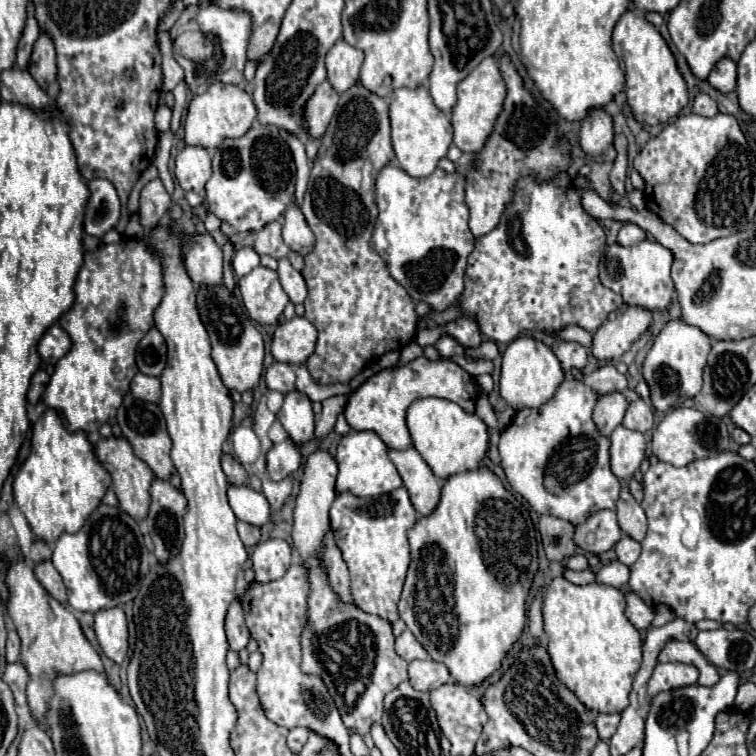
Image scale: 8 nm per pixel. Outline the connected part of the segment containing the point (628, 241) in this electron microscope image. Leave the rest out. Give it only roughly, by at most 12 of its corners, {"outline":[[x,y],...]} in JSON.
{"outline":[[624,223],[618,243],[636,245],[646,231],[634,223]]}

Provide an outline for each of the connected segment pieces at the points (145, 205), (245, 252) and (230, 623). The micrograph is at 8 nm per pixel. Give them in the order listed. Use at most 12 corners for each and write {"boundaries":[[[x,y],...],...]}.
{"boundaries":[[[160,179],[142,189],[142,227],[158,225],[172,201]],[[240,247],[234,253],[232,267],[238,277],[248,275],[260,265],[252,247]],[[238,601],[226,613],[226,637],[232,651],[248,645],[250,635]]]}

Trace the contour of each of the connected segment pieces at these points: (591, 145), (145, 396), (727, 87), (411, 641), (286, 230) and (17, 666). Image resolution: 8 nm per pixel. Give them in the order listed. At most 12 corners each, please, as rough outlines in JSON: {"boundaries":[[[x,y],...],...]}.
{"boundaries":[[[594,107],[580,121],[580,145],[602,155],[612,145],[614,123]],[[136,373],[130,393],[136,399],[158,403],[160,379]],[[720,59],[708,83],[724,95],[736,89],[736,63]],[[408,629],[396,639],[396,653],[408,663],[428,659]],[[296,201],[284,213],[284,243],[300,255],[314,249],[314,233]],[[8,663],[4,681],[16,705],[26,705],[28,671],[22,663]]]}

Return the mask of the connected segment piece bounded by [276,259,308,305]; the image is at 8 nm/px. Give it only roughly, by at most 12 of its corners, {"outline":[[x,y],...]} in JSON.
{"outline":[[280,259],[276,271],[294,305],[308,293],[302,273]]}

